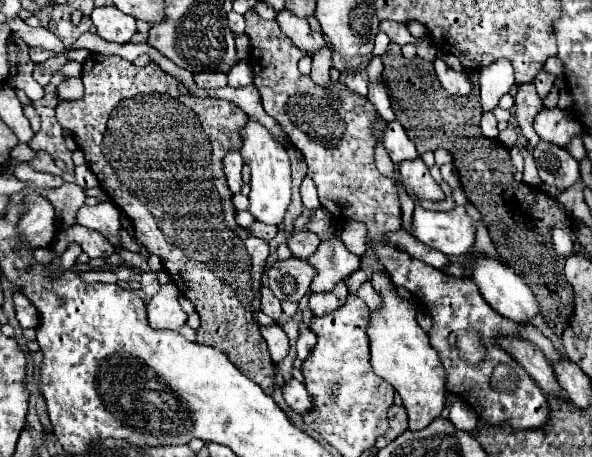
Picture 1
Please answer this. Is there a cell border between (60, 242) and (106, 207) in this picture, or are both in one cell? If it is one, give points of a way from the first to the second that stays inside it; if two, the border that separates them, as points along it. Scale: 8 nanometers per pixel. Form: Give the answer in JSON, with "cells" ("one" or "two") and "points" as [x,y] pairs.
{"cells":"two","points":[[75,224],[98,231],[105,238],[108,238],[109,242],[117,250]]}

